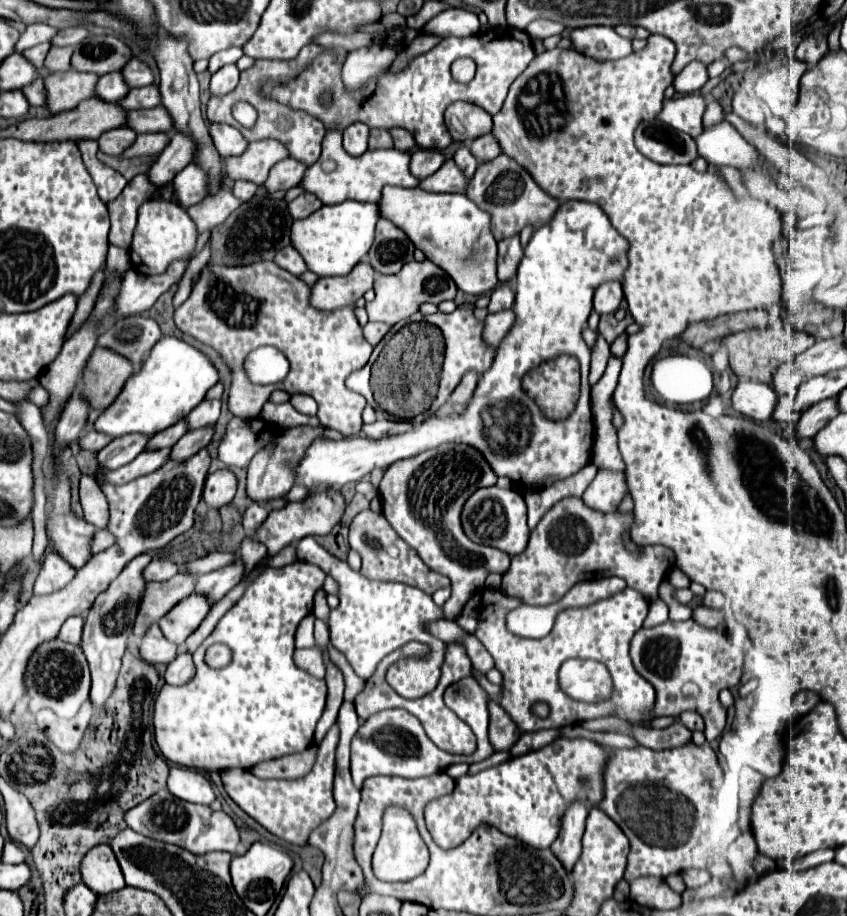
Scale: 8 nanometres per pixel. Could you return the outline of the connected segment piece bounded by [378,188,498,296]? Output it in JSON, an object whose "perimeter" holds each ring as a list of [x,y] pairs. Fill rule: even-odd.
{"perimeter":[[[384,188],[384,200],[378,204],[380,216],[404,228],[416,248],[440,266],[462,292],[482,296],[498,286],[498,250],[490,228],[490,214],[480,210],[466,194],[434,194],[422,188]]]}

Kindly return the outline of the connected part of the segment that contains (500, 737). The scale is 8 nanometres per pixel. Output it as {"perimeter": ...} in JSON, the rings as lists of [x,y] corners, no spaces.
{"perimeter":[[[488,700],[488,712],[490,712],[490,742],[494,750],[510,750],[522,734],[520,728],[506,712],[502,712],[498,702]]]}

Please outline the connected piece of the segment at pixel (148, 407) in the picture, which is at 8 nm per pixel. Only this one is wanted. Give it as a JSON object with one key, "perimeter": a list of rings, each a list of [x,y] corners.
{"perimeter":[[[162,336],[142,364],[142,370],[130,376],[120,396],[96,420],[96,430],[114,438],[132,432],[162,432],[188,416],[216,382],[218,368],[206,354],[176,336]]]}

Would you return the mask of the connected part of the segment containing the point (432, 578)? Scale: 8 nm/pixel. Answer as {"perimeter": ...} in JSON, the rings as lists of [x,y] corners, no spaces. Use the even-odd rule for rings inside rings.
{"perimeter":[[[364,510],[360,512],[352,524],[350,524],[350,546],[360,552],[362,556],[362,572],[364,576],[370,576],[370,580],[392,580],[392,582],[404,582],[410,586],[416,586],[428,594],[434,594],[438,588],[450,586],[450,580],[434,570],[430,570],[420,556],[394,532],[394,528],[388,524],[388,520],[380,512]]]}

